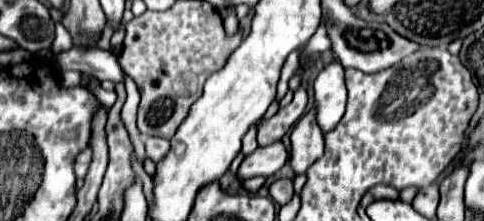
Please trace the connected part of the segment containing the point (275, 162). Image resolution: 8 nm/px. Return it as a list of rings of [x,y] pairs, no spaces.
[[[280,141],[274,143],[274,145],[268,145],[268,147],[258,147],[254,153],[244,157],[244,161],[238,167],[236,179],[238,179],[238,183],[244,183],[246,179],[256,177],[256,175],[270,177],[286,161],[288,161],[288,153],[286,153],[286,147]]]

